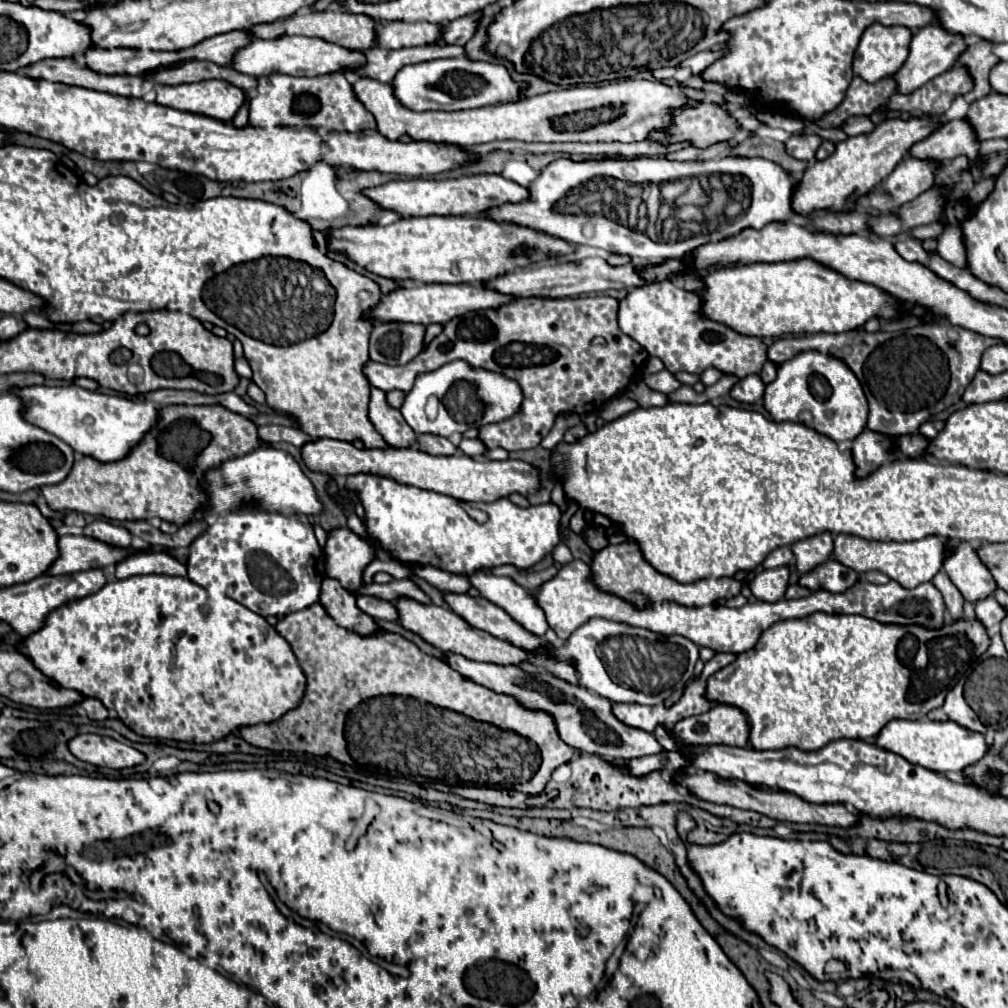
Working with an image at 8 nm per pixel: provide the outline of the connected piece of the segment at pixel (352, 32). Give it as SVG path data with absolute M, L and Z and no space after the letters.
M324 10L324 12L306 12L306 14L294 14L286 20L278 20L272 24L258 24L256 28L250 30L258 38L278 38L282 34L302 34L302 36L318 36L328 42L342 44L346 48L354 50L370 50L378 46L378 32L376 32L376 22L366 16L366 14L352 14L344 10Z

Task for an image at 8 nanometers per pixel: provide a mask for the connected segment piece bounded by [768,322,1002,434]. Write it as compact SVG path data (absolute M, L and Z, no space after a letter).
M938 322L900 332L854 330L842 334L814 334L806 338L780 338L768 346L768 360L782 364L802 350L818 350L842 358L866 390L870 404L868 428L880 434L910 434L916 432L922 422L962 398L966 386L980 368L984 350L1000 342L1002 340L998 338L988 338L960 326Z

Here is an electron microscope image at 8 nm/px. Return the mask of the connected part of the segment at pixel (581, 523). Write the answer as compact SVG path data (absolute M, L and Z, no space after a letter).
M579 508L569 521L570 529L578 535L580 535L582 530L584 530L584 528L588 525L587 521L584 519L584 513L584 509Z

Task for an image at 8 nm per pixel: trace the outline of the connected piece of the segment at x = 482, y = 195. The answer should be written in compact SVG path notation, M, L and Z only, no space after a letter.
M480 174L480 176L462 176L462 178L446 178L446 180L392 180L388 184L368 188L366 196L370 196L384 210L394 210L402 218L410 216L478 216L488 212L490 208L498 208L502 204L518 204L530 198L530 192L502 176L496 174Z

